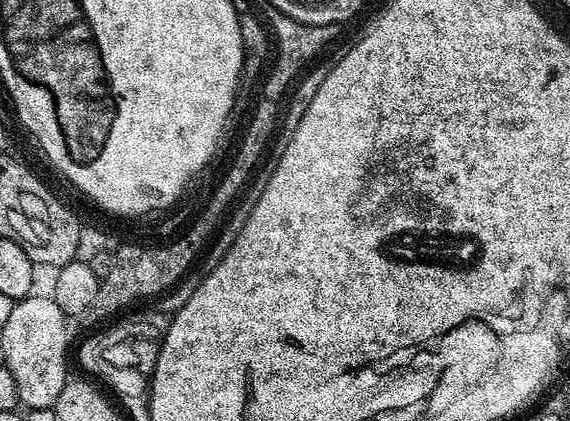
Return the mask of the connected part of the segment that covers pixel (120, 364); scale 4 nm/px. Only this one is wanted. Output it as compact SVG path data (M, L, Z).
M146 317L119 323L87 338L79 349L79 361L87 372L109 381L125 398L137 399L148 392L150 373L155 369L165 333L166 329L155 329L155 323Z

